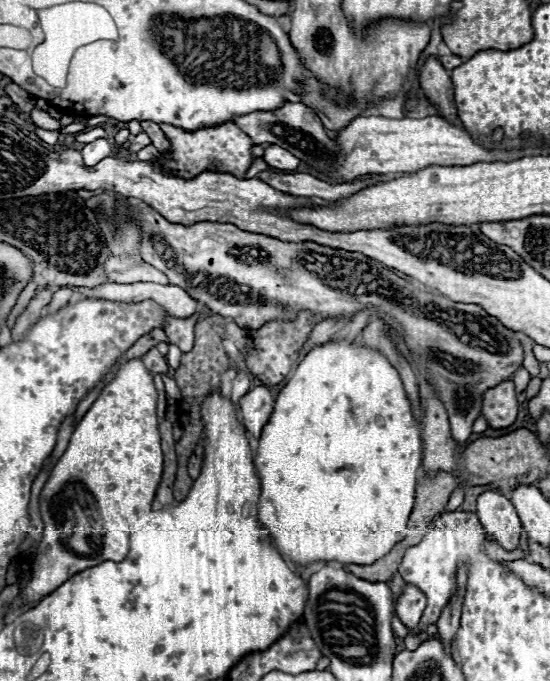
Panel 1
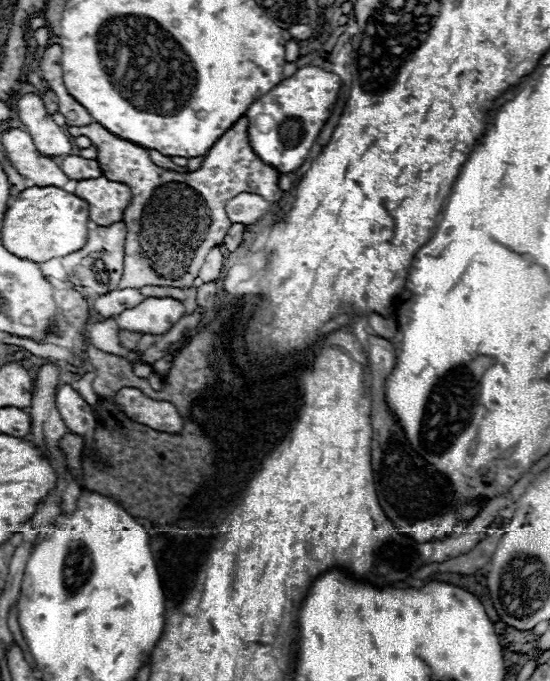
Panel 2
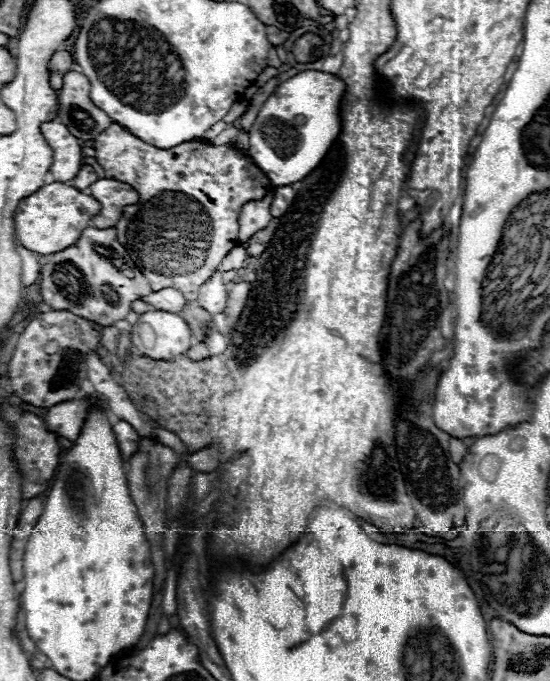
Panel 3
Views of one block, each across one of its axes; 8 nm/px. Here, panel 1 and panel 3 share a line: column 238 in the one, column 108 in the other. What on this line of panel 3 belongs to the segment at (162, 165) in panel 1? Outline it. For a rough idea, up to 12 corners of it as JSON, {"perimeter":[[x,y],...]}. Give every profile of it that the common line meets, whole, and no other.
{"perimeter":[[120,124],[94,138],[140,200],[116,224],[154,290],[188,300],[272,190],[204,138],[160,150]]}

